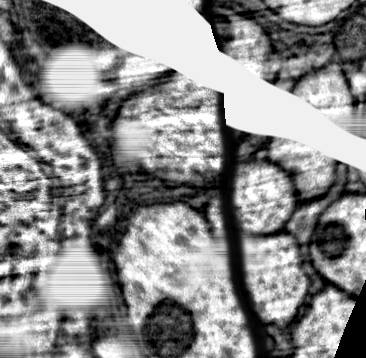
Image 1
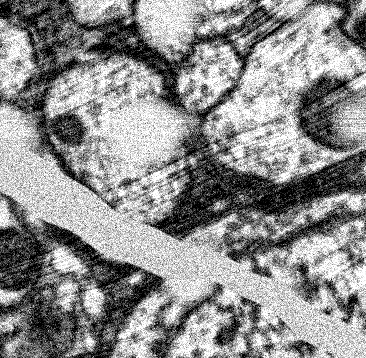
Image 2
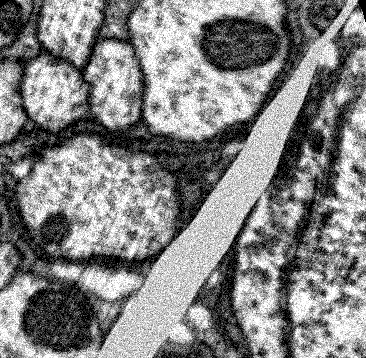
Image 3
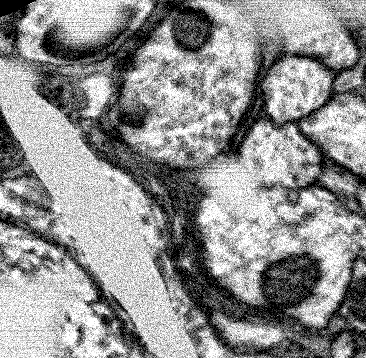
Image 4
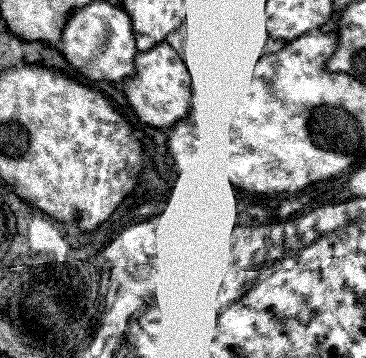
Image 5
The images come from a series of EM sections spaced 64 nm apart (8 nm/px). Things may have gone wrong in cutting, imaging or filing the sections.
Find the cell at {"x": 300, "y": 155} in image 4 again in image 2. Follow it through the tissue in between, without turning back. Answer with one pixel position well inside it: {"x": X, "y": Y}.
{"x": 213, "y": 71}

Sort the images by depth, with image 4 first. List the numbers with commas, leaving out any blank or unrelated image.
4, 5, 1, 3, 2

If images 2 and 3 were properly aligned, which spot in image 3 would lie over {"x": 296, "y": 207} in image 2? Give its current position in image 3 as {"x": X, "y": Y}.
{"x": 306, "y": 149}

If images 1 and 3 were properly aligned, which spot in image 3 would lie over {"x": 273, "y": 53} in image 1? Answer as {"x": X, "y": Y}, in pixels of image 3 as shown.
{"x": 16, "y": 176}

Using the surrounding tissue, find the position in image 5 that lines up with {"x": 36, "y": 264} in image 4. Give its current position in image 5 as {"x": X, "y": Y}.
{"x": 266, "y": 317}

